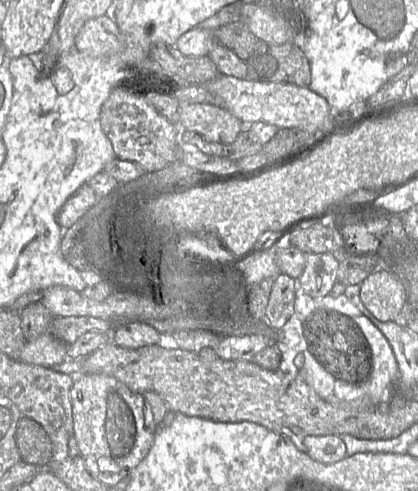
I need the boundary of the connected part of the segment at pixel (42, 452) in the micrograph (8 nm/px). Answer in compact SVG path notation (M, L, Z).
M23 416L18 422L16 441L21 460L39 468L47 467L53 455L53 444L39 423Z

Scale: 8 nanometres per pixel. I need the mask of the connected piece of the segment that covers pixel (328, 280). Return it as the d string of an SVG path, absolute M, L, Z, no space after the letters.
M331 253L305 255L305 268L298 279L299 288L314 299L330 294L337 281L338 260Z

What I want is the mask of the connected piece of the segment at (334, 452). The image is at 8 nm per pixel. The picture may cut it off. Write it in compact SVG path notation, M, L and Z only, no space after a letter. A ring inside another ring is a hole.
M338 435L307 436L303 442L306 453L317 462L333 464L347 457L346 446Z

